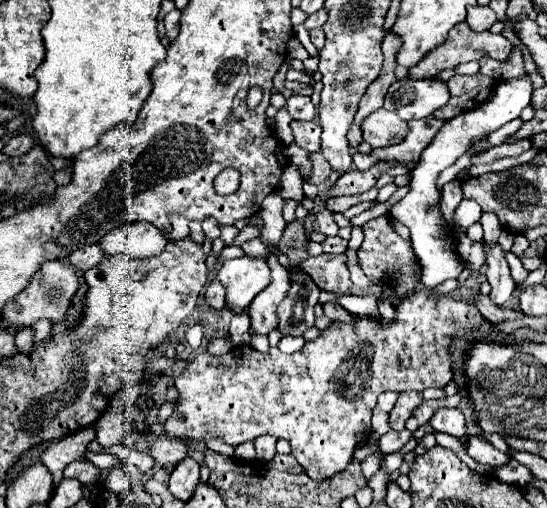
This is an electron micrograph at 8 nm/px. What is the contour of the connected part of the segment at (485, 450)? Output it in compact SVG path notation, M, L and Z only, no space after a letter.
M467 436L467 454L479 462L479 464L485 464L485 466L491 466L491 468L497 468L497 466L503 466L509 462L509 458L499 452L497 448L491 446L491 442L487 442L483 436Z

